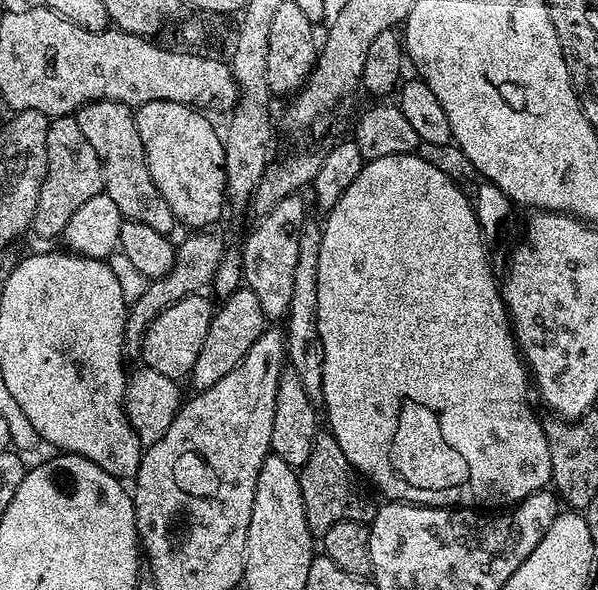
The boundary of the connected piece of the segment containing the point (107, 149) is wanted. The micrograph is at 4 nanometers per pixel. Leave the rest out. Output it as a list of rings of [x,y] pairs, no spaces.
[[[98,99],[79,108],[73,117],[85,141],[89,141],[97,153],[99,165],[103,168],[103,191],[113,199],[122,218],[141,221],[141,225],[149,225],[149,229],[157,229],[157,233],[170,236],[171,230],[177,227],[177,220],[149,177],[141,137],[135,124],[135,111],[124,103]]]

